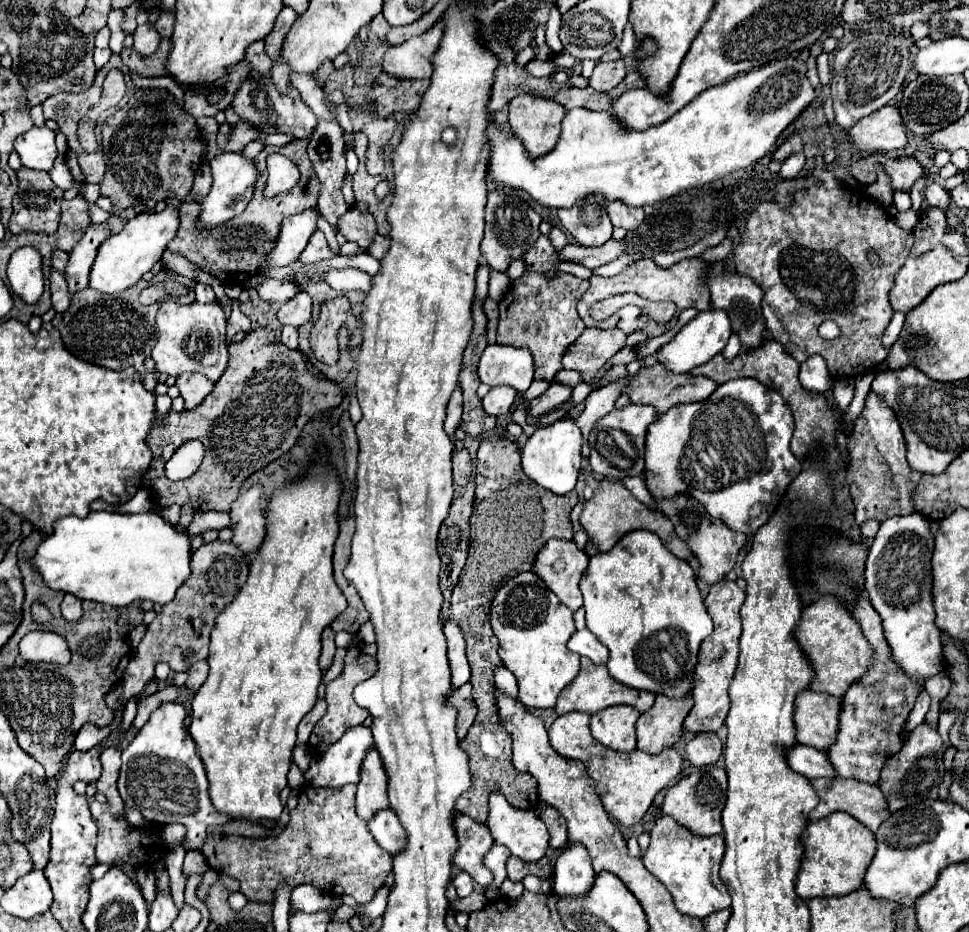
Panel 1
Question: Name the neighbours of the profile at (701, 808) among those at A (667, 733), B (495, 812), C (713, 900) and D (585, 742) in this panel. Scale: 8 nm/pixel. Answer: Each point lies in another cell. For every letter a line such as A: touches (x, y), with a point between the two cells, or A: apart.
A: apart
B: apart
C: touches (689, 829)
D: touches (676, 780)

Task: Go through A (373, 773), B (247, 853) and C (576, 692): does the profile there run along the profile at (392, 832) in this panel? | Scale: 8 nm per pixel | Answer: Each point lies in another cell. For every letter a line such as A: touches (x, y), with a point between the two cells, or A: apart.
A: touches (376, 811)
B: touches (376, 840)
C: apart

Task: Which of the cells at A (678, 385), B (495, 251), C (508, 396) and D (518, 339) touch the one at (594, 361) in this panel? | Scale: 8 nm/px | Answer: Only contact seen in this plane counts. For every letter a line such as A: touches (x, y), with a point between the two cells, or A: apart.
A: apart
B: apart
C: apart
D: touches (568, 348)

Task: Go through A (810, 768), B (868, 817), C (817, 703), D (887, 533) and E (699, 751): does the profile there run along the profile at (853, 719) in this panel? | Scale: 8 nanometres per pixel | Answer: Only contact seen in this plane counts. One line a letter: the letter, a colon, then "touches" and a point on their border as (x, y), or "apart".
A: touches (831, 763)
B: touches (857, 780)
C: touches (839, 725)
D: touches (887, 641)
E: apart

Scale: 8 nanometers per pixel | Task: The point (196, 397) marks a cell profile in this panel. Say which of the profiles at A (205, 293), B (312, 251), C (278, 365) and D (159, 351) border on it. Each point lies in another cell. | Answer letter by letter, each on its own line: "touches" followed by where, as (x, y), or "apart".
A: apart
B: apart
C: touches (202, 400)
D: touches (199, 374)

